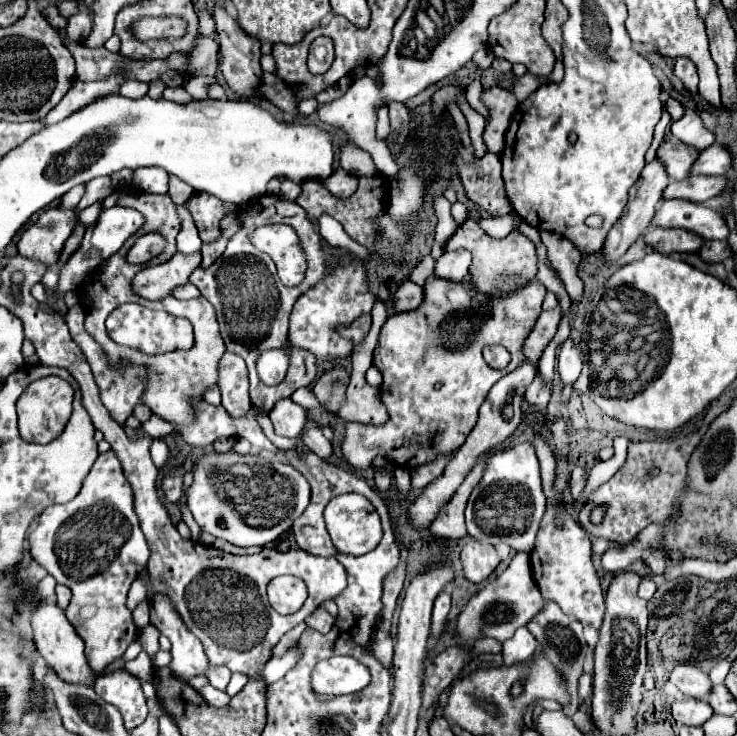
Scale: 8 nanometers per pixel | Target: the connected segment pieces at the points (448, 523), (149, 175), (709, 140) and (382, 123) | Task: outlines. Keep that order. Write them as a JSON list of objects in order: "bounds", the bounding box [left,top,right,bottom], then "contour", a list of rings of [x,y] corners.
[{"bounds":[430,456,488,540],"contour":[[[488,456],[480,458],[480,462],[472,468],[472,474],[468,474],[466,482],[462,482],[460,490],[456,490],[456,494],[452,496],[452,502],[448,502],[448,506],[440,512],[440,518],[436,518],[436,522],[432,522],[430,532],[432,532],[434,538],[462,540],[462,538],[468,536],[468,530],[464,526],[464,508],[466,508],[466,502],[468,502],[468,496],[470,496],[472,488],[482,478],[486,460],[488,460]]]},{"bounds":[134,168,168,194],"contour":[[[140,168],[134,172],[134,188],[148,194],[168,192],[168,174],[162,168]]]},{"bounds":[670,108,716,150],"contour":[[[690,108],[680,120],[672,122],[670,130],[678,140],[688,142],[688,146],[696,146],[696,150],[704,150],[710,144],[714,144],[714,140],[716,140],[716,136],[704,126],[700,114],[696,114]]]},{"bounds":[376,106,390,140],"contour":[[[384,106],[378,109],[376,123],[376,138],[384,140],[390,132],[390,122],[388,122],[388,108]]]}]

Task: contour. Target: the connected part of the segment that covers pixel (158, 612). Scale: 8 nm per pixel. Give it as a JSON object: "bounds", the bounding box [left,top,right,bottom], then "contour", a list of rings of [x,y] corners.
{"bounds":[150,594,232,690],"contour":[[[152,594],[152,598],[150,598],[150,624],[156,626],[156,628],[160,630],[160,634],[164,634],[164,636],[172,642],[172,648],[170,648],[172,660],[170,660],[170,664],[166,666],[166,668],[170,670],[170,674],[176,674],[176,678],[182,680],[182,682],[188,682],[188,680],[190,680],[192,676],[196,676],[196,674],[206,674],[208,680],[210,680],[210,684],[212,684],[214,688],[226,690],[232,672],[230,672],[228,668],[224,668],[224,666],[218,666],[218,668],[208,666],[208,658],[206,658],[204,650],[202,650],[200,640],[186,628],[184,620],[182,620],[180,614],[176,612],[176,608],[174,608],[174,604],[172,604],[172,600],[170,600],[168,596],[164,596],[164,594]]]}

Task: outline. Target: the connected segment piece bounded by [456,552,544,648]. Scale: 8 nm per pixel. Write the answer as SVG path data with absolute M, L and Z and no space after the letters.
M518 552L512 564L508 566L508 570L504 570L496 580L488 582L476 596L472 596L470 602L460 612L456 624L456 632L460 634L458 644L470 648L470 644L474 644L480 636L492 636L498 642L504 642L512 638L520 626L526 626L528 620L540 612L542 606L544 606L544 598L538 586L534 584L530 558L524 552Z

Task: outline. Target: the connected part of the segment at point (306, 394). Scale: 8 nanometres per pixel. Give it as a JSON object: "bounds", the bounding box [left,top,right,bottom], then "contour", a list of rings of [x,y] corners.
{"bounds":[290,388,320,410],"contour":[[[298,388],[292,396],[290,396],[292,402],[296,402],[298,406],[302,406],[304,410],[314,410],[314,408],[320,408],[320,404],[316,402],[316,398],[312,398],[312,392],[310,388]]]}

